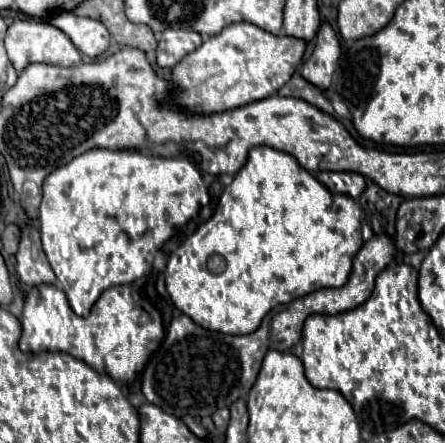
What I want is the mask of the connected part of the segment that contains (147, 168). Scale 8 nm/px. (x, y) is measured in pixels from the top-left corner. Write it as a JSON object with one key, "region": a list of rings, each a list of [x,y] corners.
{"region":[[[91,148],[69,164],[51,172],[43,182],[43,202],[39,212],[41,244],[47,260],[67,294],[77,316],[87,316],[103,290],[117,284],[132,284],[150,275],[153,258],[169,236],[185,226],[210,202],[197,158],[187,154],[181,158],[163,158],[143,154],[141,150],[109,150]]]}

